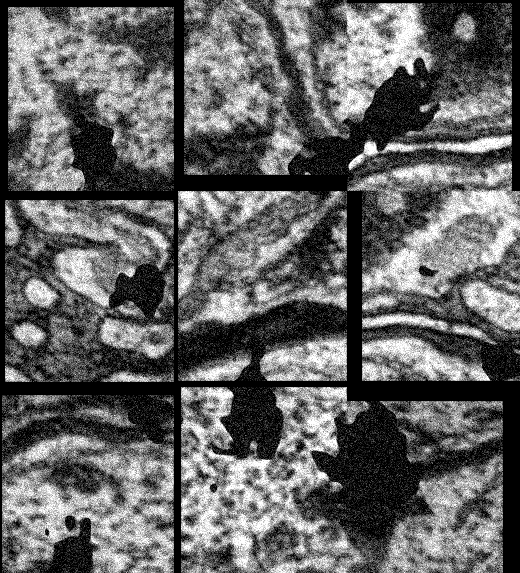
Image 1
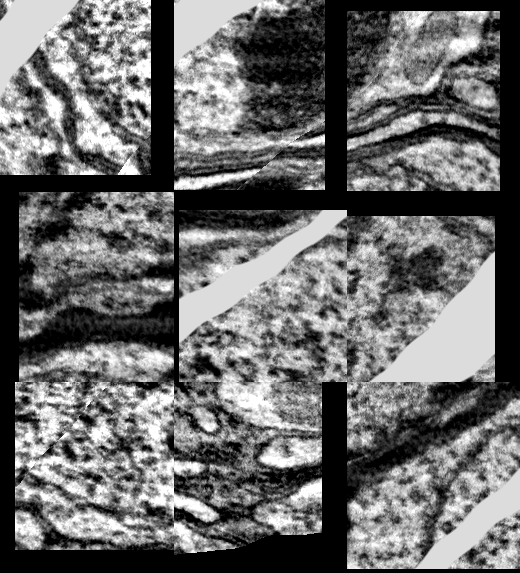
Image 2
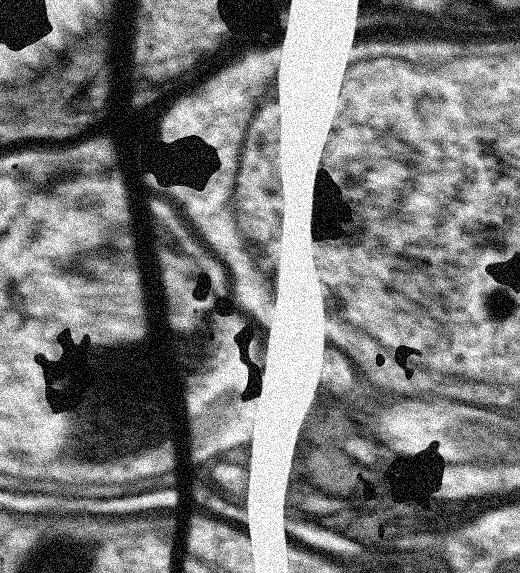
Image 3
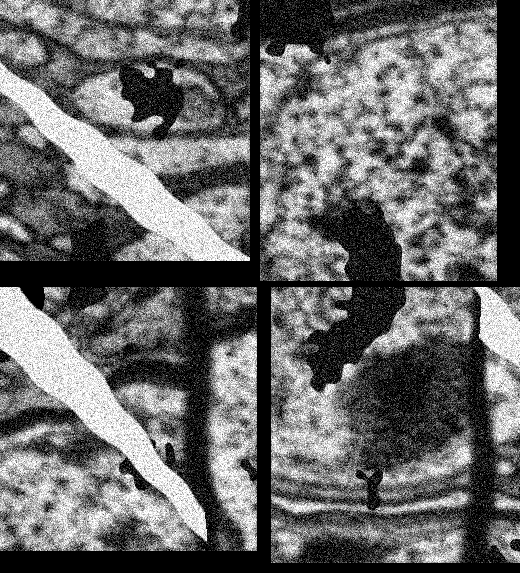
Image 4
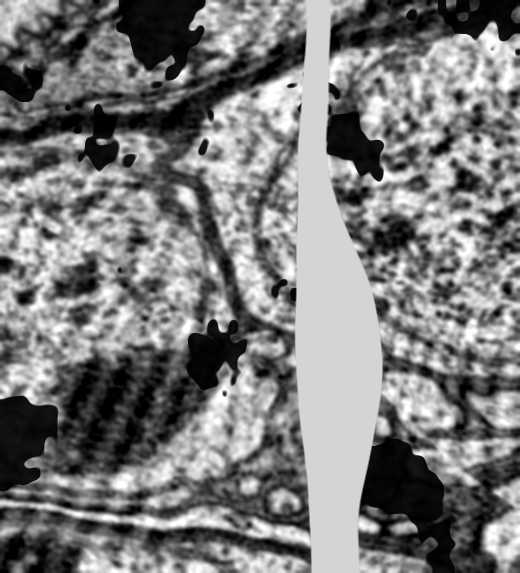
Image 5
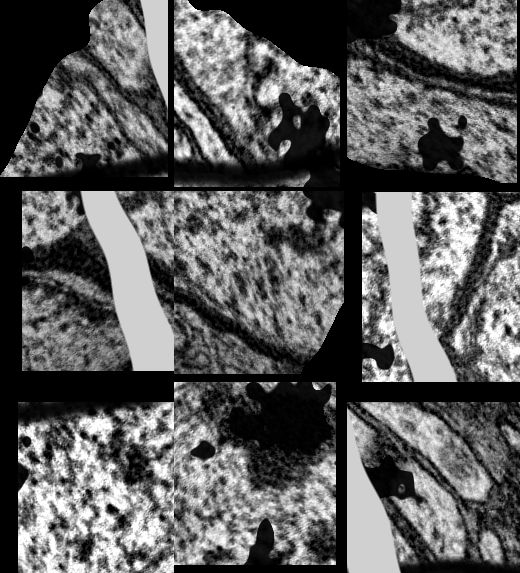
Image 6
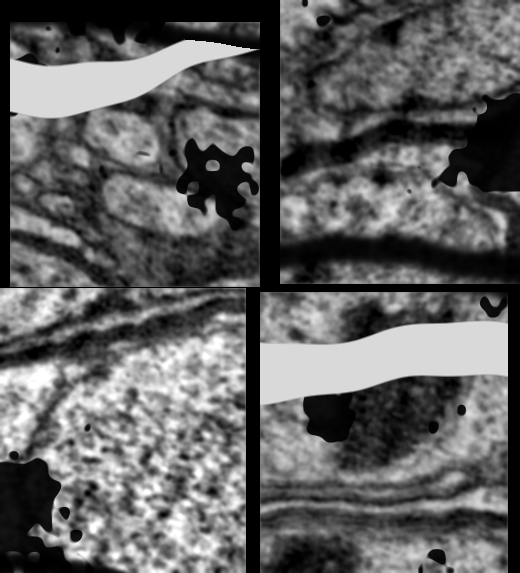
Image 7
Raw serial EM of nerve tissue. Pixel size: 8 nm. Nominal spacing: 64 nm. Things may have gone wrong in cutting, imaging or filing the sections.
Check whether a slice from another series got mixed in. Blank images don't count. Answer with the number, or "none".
none

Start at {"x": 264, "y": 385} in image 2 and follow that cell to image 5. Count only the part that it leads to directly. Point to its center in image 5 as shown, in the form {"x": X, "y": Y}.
{"x": 416, "y": 399}

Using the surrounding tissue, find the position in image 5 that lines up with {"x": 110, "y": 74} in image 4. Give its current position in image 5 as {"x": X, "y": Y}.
{"x": 402, "y": 376}

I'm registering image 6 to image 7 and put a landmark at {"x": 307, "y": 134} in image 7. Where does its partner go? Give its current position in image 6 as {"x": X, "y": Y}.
{"x": 209, "y": 329}

